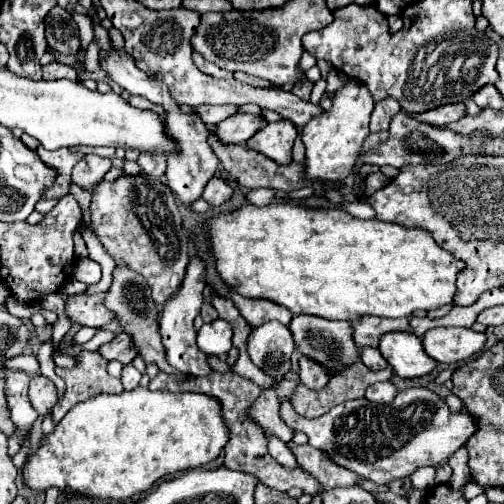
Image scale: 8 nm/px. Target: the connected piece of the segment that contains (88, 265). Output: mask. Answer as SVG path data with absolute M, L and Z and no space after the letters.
M78 259L74 277L86 285L94 285L100 281L100 265L92 259Z

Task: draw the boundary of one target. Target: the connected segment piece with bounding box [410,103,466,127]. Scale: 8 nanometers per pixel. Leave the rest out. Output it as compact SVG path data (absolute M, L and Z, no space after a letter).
M452 103L452 105L440 105L432 111L424 111L424 113L410 113L414 119L420 119L422 123L432 123L432 125L448 125L452 121L458 121L466 115L466 107L464 103Z

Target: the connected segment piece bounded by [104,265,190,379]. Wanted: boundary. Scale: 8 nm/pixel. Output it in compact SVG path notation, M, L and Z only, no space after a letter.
M116 265L112 271L112 285L104 295L104 305L116 315L122 331L134 339L134 347L146 365L156 363L160 371L168 371L168 375L176 375L176 379L190 379L190 375L182 375L164 359L164 345L158 329L158 305L152 301L148 283L144 283L142 275L136 275L130 267Z

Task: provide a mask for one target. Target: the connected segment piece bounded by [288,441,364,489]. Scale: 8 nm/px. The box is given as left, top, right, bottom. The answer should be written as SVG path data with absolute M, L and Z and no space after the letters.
M288 443L288 447L292 449L292 453L296 455L296 461L302 469L306 469L308 473L312 473L324 487L332 489L332 487L346 487L346 485L356 485L364 479L360 479L360 475L352 475L352 471L332 463L328 459L328 455L324 455L322 451L314 449L314 447L300 447L296 443Z

